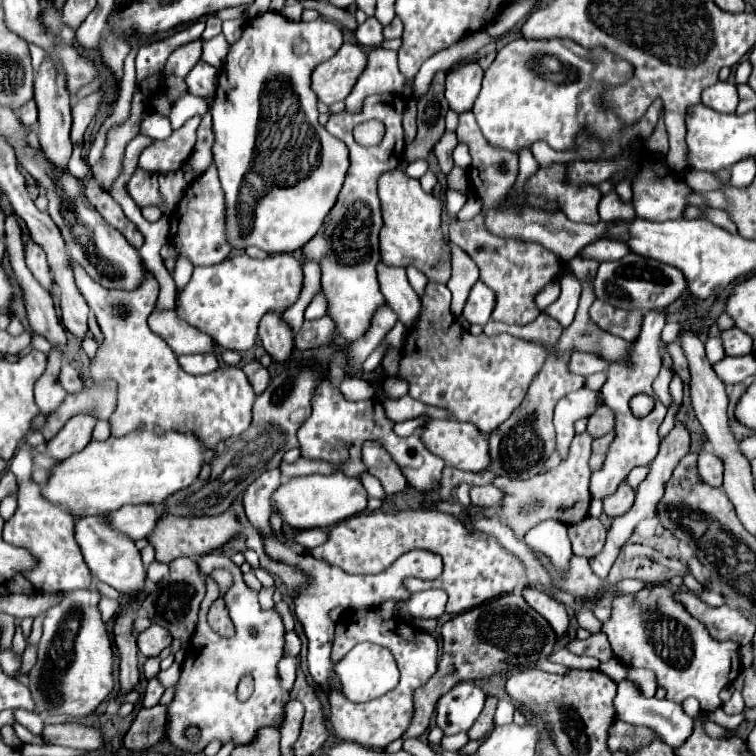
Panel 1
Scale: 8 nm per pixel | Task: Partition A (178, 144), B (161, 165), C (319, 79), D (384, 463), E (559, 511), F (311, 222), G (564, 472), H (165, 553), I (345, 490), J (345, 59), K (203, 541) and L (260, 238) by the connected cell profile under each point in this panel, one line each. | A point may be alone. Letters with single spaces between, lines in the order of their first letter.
A B
C J
D
E G
F L
H K
I

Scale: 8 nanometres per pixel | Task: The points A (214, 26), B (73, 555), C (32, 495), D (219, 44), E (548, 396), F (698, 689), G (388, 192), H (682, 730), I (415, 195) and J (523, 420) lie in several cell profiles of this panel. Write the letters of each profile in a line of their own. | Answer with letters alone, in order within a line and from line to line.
A
B C
D
E J
F
G I
H

